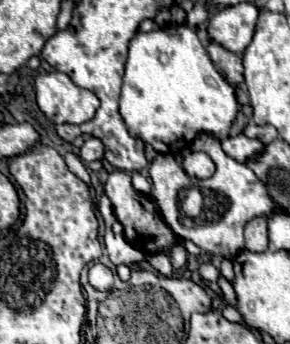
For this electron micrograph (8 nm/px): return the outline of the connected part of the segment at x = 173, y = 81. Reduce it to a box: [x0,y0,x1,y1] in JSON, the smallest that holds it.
[120,25,238,155]

